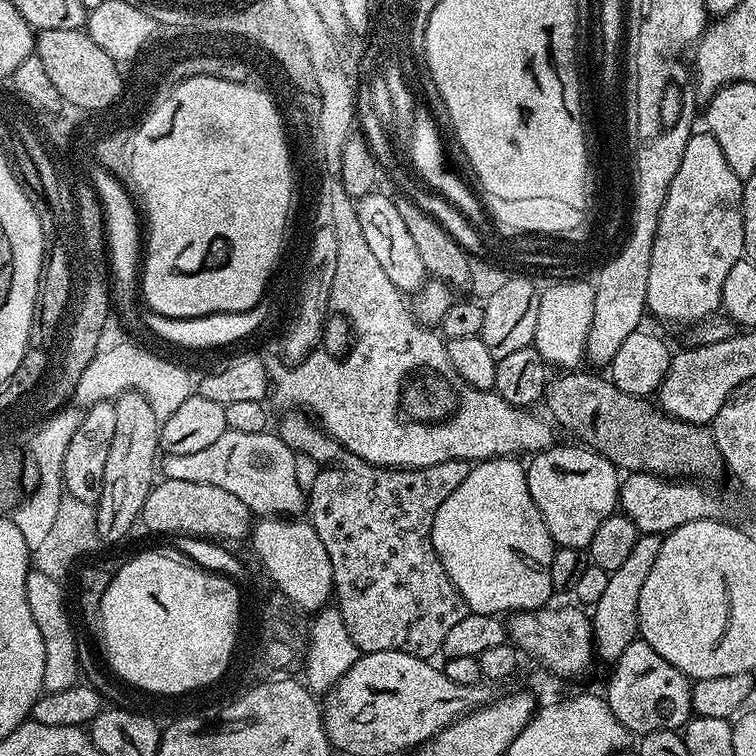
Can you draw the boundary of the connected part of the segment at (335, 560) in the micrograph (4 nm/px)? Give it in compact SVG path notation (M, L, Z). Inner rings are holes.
M288 410L283 415L280 425L275 425L274 431L276 435L280 436L282 442L286 442L286 446L290 446L293 452L301 456L314 458L314 462L318 462L320 467L318 478L314 478L314 486L306 496L306 516L314 526L318 538L322 538L322 546L326 546L326 554L330 554L334 604L342 614L342 622L346 622L346 634L350 634L354 646L361 653L377 652L378 650L398 650L402 654L410 654L423 660L432 658L435 652L439 653L443 649L446 642L446 633L456 623L462 622L462 618L466 618L470 611L468 604L462 598L462 594L454 586L454 582L450 582L450 578L434 550L434 542L432 541L434 514L438 514L438 506L442 506L442 502L446 502L446 498L450 498L450 494L454 494L454 490L458 490L458 486L462 486L462 481L465 480L470 467L469 461L451 460L450 462L438 462L438 466L426 466L425 468L379 468L378 465L366 462L362 458L358 458L358 454L343 448L335 438L329 436L320 427L315 419L309 418L303 411Z

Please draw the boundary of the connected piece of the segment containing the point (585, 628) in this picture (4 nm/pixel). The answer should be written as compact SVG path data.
M545 606L535 612L514 612L507 617L506 632L511 643L521 653L533 656L542 667L556 676L580 676L594 661L594 645L592 643L592 621L589 613L583 607L552 608Z

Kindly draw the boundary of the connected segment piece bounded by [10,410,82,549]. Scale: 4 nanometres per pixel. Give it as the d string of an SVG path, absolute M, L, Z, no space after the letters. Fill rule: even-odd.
M57 411L58 420L53 420L49 415L35 429L37 432L33 434L32 441L28 444L28 460L32 463L33 470L36 471L36 489L25 500L23 497L15 505L10 519L16 523L18 530L22 530L22 538L26 538L29 549L41 545L41 541L44 541L49 529L53 526L54 518L58 515L59 506L62 501L62 489L64 487L62 462L66 458L66 446L70 446L68 432L78 430L82 419L79 411L71 411Z

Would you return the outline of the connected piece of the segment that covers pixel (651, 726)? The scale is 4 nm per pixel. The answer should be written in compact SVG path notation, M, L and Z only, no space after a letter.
M637 639L623 651L613 665L606 699L620 725L641 736L658 730L677 731L692 716L692 682L684 672L671 666L645 640Z

